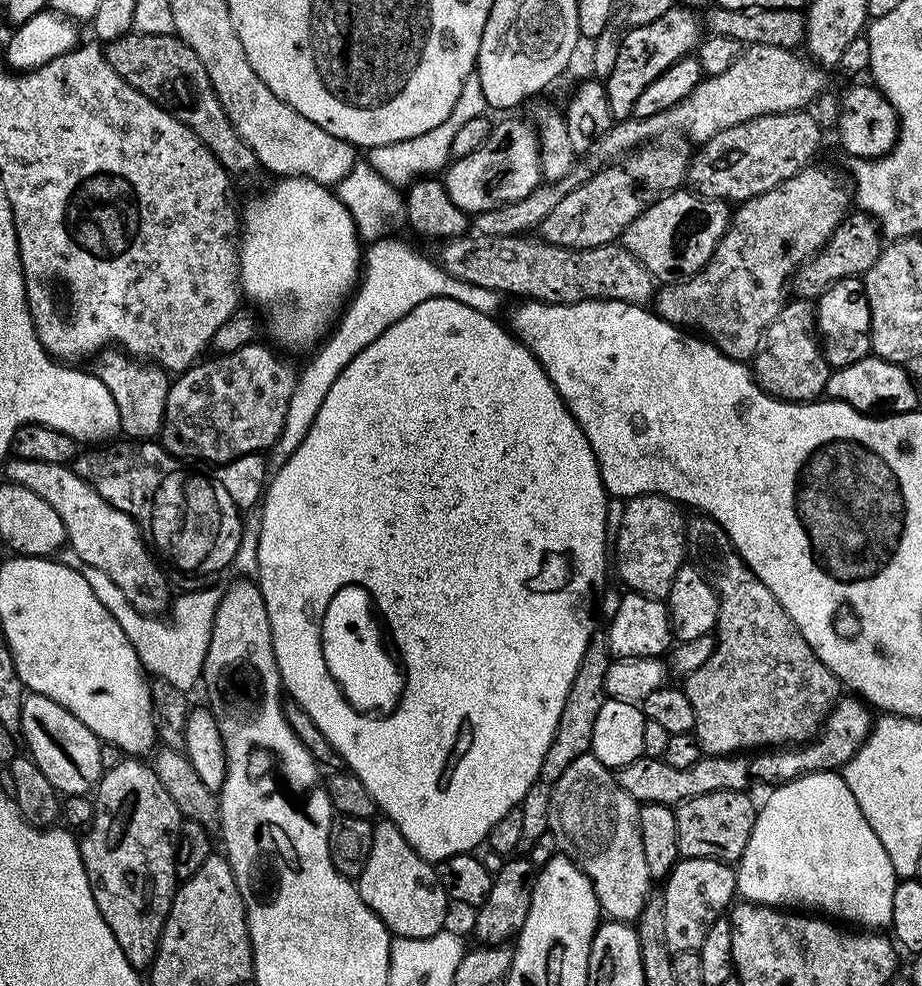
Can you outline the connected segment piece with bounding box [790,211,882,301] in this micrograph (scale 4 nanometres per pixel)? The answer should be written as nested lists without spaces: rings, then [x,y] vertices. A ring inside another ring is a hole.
[[[857,211],[836,226],[832,237],[812,259],[797,268],[795,276],[790,281],[791,287],[796,287],[795,295],[799,299],[815,301],[827,288],[832,288],[834,282],[842,278],[860,276],[866,270],[870,270],[870,266],[874,266],[878,258],[881,247],[880,225],[865,212]]]

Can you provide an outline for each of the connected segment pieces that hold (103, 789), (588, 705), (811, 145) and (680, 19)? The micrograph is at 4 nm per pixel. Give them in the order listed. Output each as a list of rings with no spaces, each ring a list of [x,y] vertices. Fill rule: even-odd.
[[[126,758],[122,762],[118,762],[118,766],[114,766],[114,770],[104,772],[101,775],[99,784],[94,789],[94,814],[87,828],[83,829],[82,835],[78,840],[78,854],[84,863],[84,879],[90,882],[90,890],[92,891],[92,902],[98,906],[100,918],[106,922],[108,927],[108,935],[116,939],[118,951],[126,954],[126,962],[130,962],[133,970],[151,969],[152,961],[156,959],[156,951],[160,945],[160,935],[164,929],[164,923],[168,917],[168,911],[172,905],[172,897],[176,895],[178,881],[175,876],[175,856],[176,841],[180,834],[181,815],[178,806],[174,804],[170,798],[169,791],[162,786],[159,781],[158,774],[155,773],[153,765],[140,758]]]
[[[600,634],[593,635],[592,640],[586,646],[586,654],[582,654],[578,674],[574,674],[574,682],[570,682],[570,694],[566,694],[566,706],[562,706],[556,733],[550,742],[550,750],[546,750],[546,758],[540,767],[540,780],[544,782],[532,784],[518,805],[522,810],[521,849],[528,850],[542,834],[549,831],[548,811],[550,810],[552,784],[548,782],[555,782],[566,770],[566,766],[570,766],[570,762],[574,762],[574,758],[587,756],[592,751],[594,721],[598,718],[598,710],[602,710],[606,699],[604,690],[606,670],[612,664],[613,659],[607,639]],[[546,780],[548,781],[546,782]],[[545,782],[546,784],[544,784]]]
[[[808,110],[794,112],[775,112],[769,116],[759,116],[744,124],[735,124],[710,138],[695,150],[696,154],[689,159],[686,184],[698,196],[707,200],[725,202],[743,202],[751,196],[769,192],[783,180],[796,176],[813,163],[812,155],[820,148],[820,124],[808,113]]]
[[[682,6],[670,8],[656,21],[624,32],[619,37],[620,49],[614,59],[614,66],[608,76],[603,77],[606,102],[610,104],[613,121],[629,119],[634,102],[638,102],[638,94],[642,94],[642,90],[646,90],[646,86],[650,86],[650,82],[662,74],[662,70],[674,66],[674,62],[682,57],[695,53],[701,39],[701,17],[699,20],[690,9]]]

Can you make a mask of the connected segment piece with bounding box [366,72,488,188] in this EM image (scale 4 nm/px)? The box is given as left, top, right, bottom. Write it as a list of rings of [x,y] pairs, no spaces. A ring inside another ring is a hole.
[[[475,72],[468,75],[459,91],[457,102],[450,114],[439,123],[434,130],[426,134],[415,136],[412,139],[399,140],[367,151],[366,161],[374,171],[398,188],[407,187],[413,180],[421,176],[430,176],[443,171],[449,163],[455,134],[463,123],[470,122],[471,118],[483,115],[487,111],[485,94],[482,93],[481,78]]]

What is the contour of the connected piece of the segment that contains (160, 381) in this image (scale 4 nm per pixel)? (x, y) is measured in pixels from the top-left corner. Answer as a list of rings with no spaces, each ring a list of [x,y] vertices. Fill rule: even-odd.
[[[104,350],[99,353],[101,368],[98,375],[106,390],[110,390],[114,398],[114,406],[118,406],[120,426],[125,437],[152,436],[160,431],[160,424],[164,421],[164,407],[166,394],[170,383],[170,376],[165,369],[151,363],[141,362],[123,350]]]

